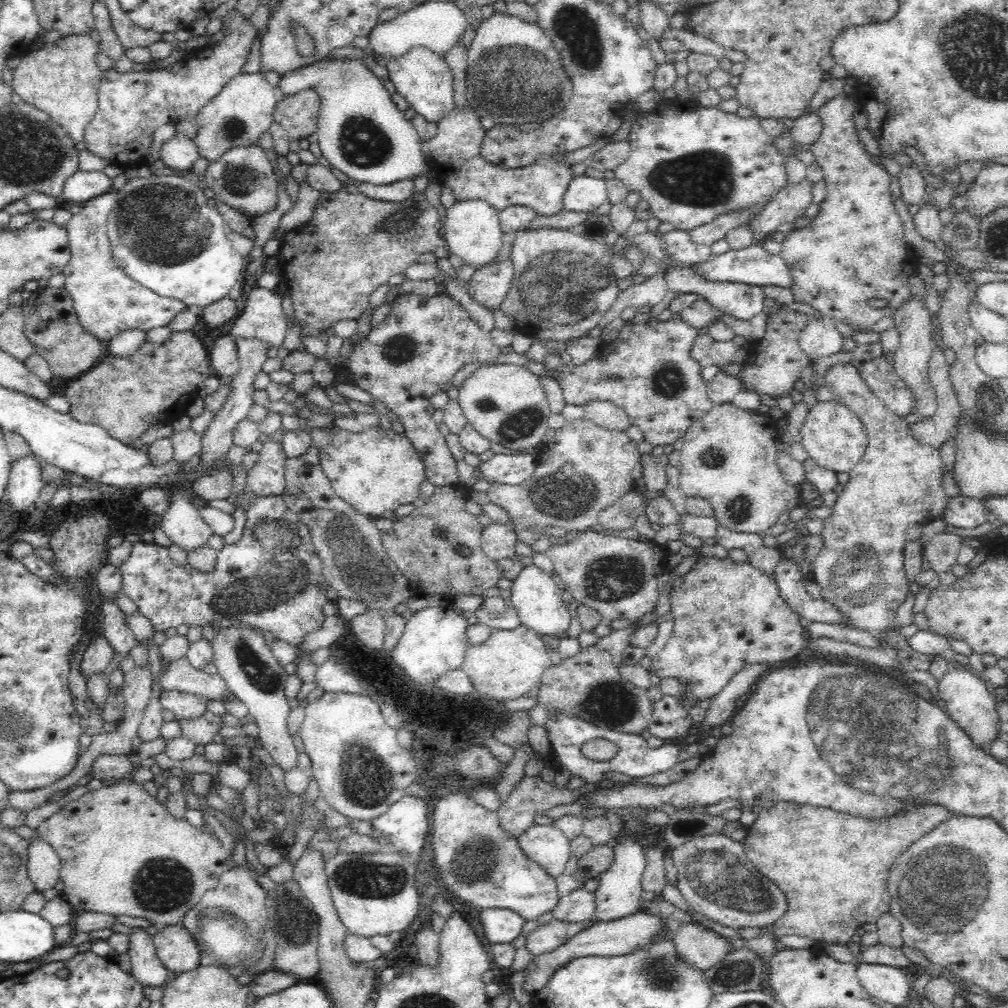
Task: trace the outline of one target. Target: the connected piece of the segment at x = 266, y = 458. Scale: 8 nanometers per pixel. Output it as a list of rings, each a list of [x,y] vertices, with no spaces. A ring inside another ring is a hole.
[[[263,442],[255,465],[247,472],[245,488],[262,496],[278,496],[285,489],[285,460],[280,442]]]

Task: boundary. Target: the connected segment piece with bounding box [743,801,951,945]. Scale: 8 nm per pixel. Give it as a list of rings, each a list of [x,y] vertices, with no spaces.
[[[780,801],[775,802],[774,806],[769,809],[763,808],[755,822],[748,827],[748,835],[744,840],[743,849],[750,862],[754,865],[754,868],[758,869],[758,872],[762,873],[762,876],[778,885],[778,888],[782,890],[782,894],[784,894],[784,898],[786,899],[786,912],[776,922],[773,922],[774,930],[771,932],[774,932],[773,934],[776,934],[776,936],[786,936],[789,934],[808,936],[808,938],[824,945],[847,943],[851,940],[857,928],[861,928],[863,924],[868,922],[876,923],[878,916],[889,910],[891,894],[887,889],[887,880],[890,868],[897,861],[900,854],[922,838],[922,836],[928,834],[935,826],[938,826],[940,822],[944,822],[944,820],[948,820],[950,817],[950,813],[946,809],[942,809],[940,805],[917,806],[914,807],[914,810],[903,810],[887,819],[876,819],[875,821],[864,819],[864,817],[854,817],[848,813],[836,812],[834,809],[793,802]]]

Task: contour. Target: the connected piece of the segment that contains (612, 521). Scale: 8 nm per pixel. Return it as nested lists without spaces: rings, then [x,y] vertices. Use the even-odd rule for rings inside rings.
[[[636,491],[622,495],[612,506],[608,506],[599,513],[598,523],[604,529],[626,530],[632,528],[636,518],[645,512],[642,496]]]

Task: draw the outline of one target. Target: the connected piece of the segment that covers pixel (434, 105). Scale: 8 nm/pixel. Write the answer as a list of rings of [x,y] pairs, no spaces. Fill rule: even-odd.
[[[415,46],[404,56],[388,59],[386,70],[396,92],[404,97],[408,107],[412,107],[418,117],[437,124],[452,112],[453,77],[446,61],[436,53],[426,47]]]

